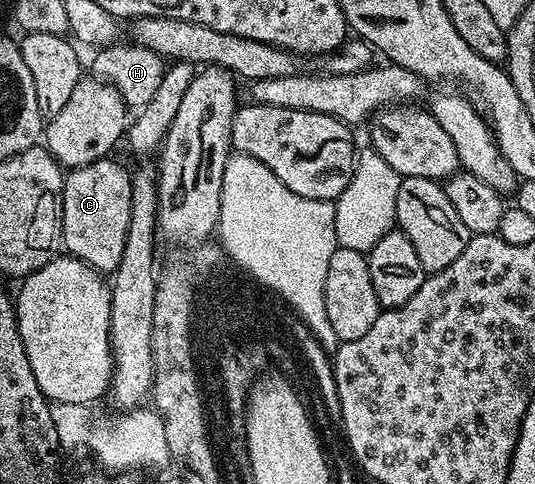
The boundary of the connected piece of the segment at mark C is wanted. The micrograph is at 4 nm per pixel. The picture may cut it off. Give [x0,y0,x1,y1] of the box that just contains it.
[62,158,132,274]

